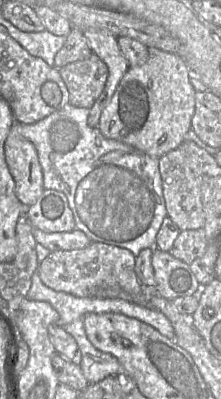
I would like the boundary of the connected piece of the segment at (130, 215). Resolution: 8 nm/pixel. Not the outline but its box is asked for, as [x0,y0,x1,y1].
[20,103,167,257]

